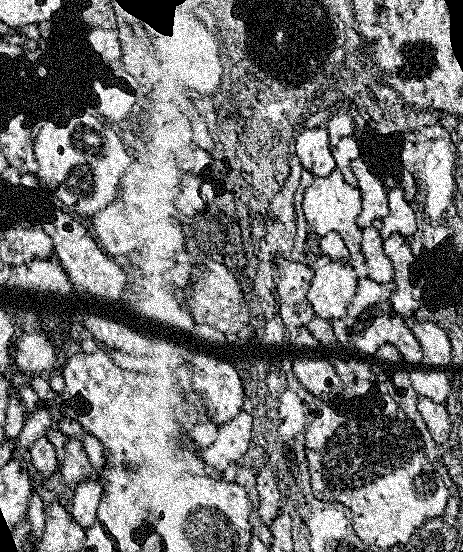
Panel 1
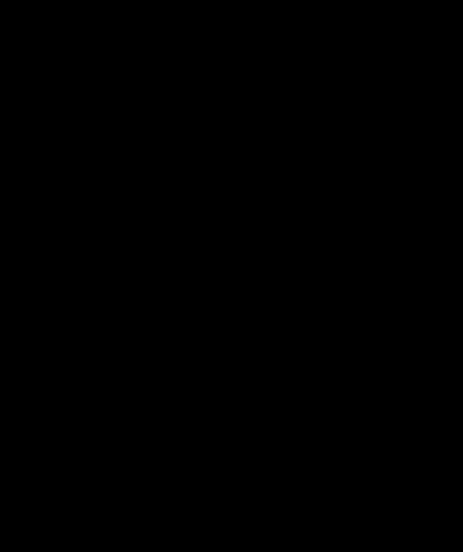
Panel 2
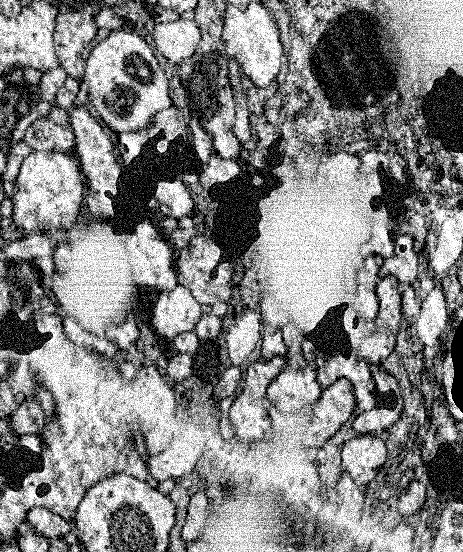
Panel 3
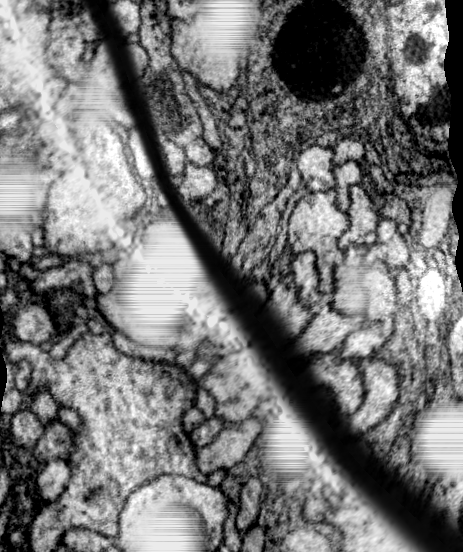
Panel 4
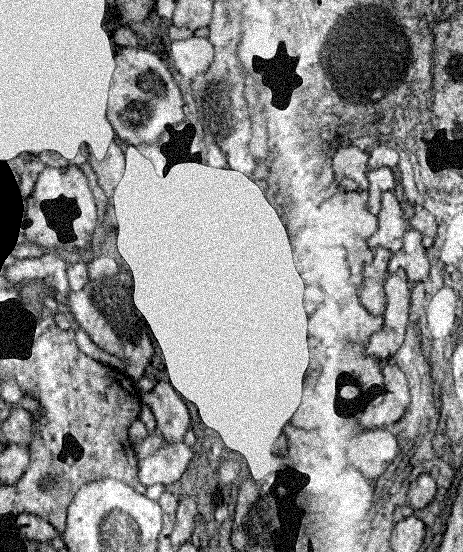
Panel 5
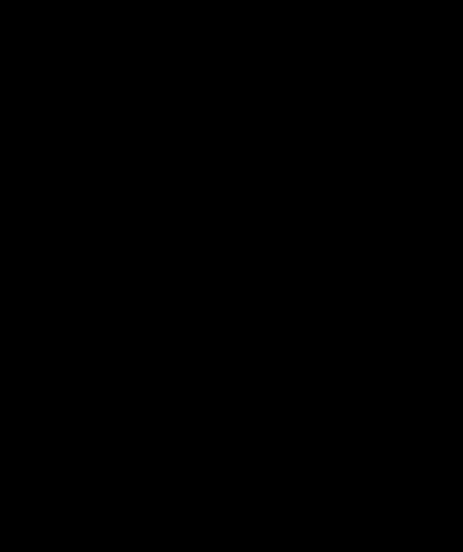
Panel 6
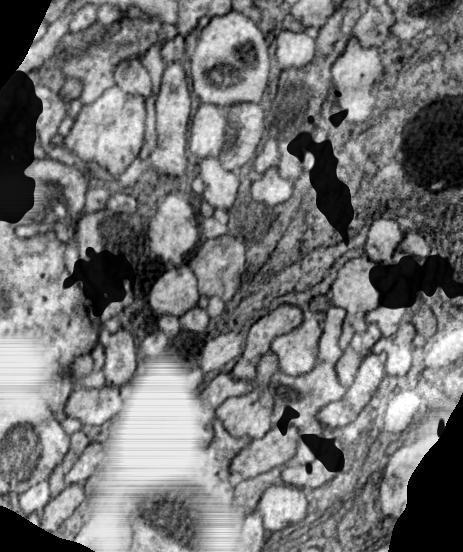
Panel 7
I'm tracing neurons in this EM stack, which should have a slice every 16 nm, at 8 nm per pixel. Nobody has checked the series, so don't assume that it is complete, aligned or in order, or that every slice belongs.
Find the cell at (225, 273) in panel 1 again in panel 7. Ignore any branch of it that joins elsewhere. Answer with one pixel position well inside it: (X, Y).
(218, 265)

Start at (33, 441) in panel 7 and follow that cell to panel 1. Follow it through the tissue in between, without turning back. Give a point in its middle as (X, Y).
(201, 529)

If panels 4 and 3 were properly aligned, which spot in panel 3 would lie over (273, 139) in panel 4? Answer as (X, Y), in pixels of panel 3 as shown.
(301, 140)

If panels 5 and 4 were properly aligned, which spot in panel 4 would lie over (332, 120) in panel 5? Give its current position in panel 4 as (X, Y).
(293, 121)

